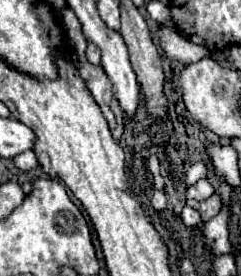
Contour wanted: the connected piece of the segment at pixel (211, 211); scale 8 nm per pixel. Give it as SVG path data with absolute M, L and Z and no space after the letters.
M213 193L209 199L199 203L199 213L203 217L203 223L207 223L211 217L215 217L221 209L223 209L223 201L221 201L219 193Z

